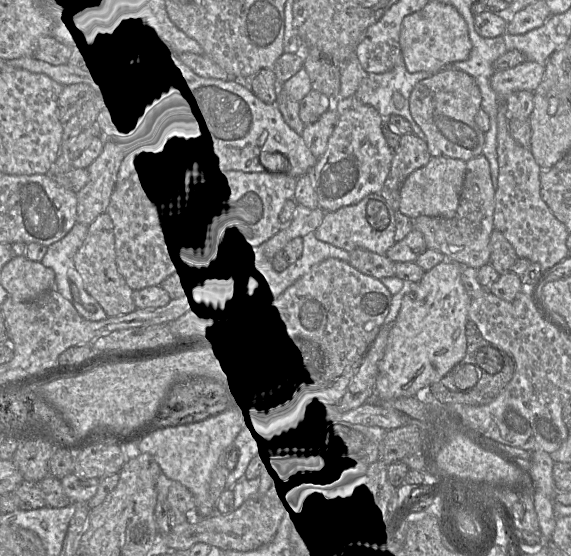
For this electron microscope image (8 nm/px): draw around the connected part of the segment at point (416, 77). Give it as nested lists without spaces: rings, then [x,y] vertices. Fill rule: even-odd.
[[[352,54],[348,60],[341,65],[339,99],[346,99],[354,96],[359,102],[374,107],[384,119],[387,119],[392,115],[402,116],[410,123],[412,132],[426,142],[424,133],[414,121],[410,113],[409,98],[415,85],[418,82],[430,77],[432,74],[434,73],[411,73],[406,69],[403,62],[388,72],[380,74],[367,74],[363,70],[357,56]],[[395,93],[400,93],[405,99],[405,105],[402,109],[397,109],[393,104],[393,95]]]

